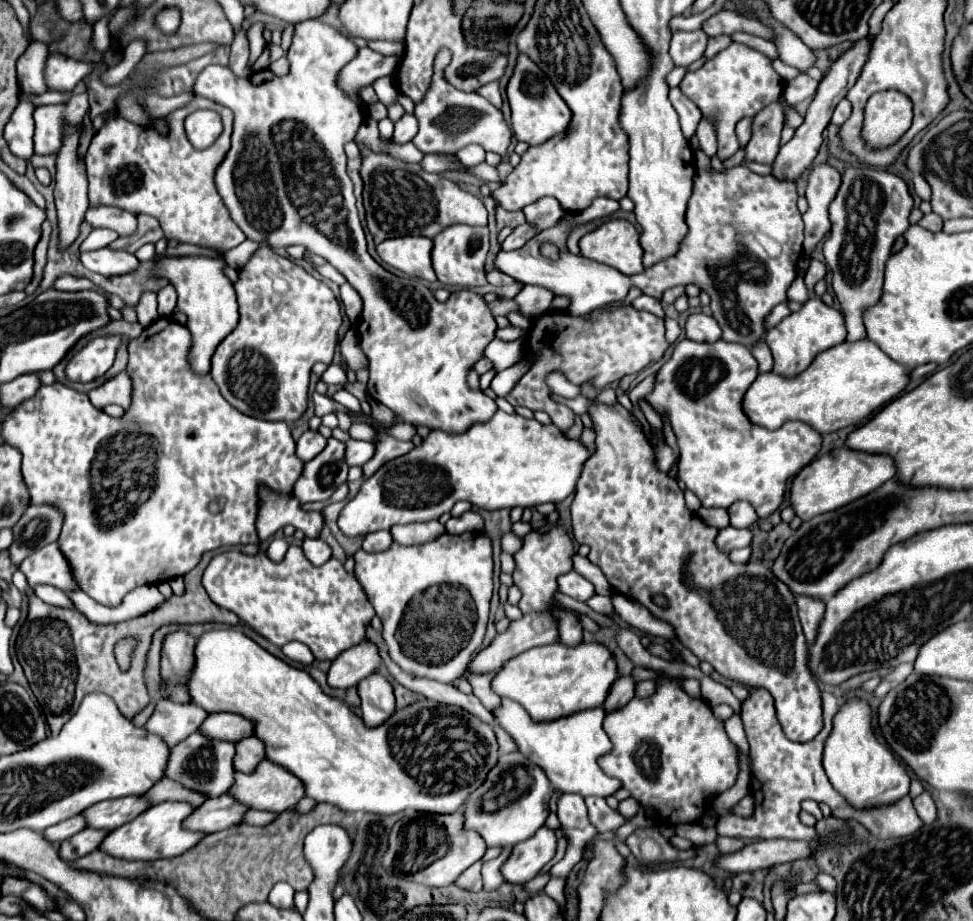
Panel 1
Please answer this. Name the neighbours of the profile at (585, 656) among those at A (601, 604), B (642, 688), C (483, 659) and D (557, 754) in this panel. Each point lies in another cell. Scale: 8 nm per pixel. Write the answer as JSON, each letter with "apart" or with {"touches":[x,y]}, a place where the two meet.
{"A":"apart","B":"apart","C":{"touches":[527,649]},"D":{"touches":[546,720]}}

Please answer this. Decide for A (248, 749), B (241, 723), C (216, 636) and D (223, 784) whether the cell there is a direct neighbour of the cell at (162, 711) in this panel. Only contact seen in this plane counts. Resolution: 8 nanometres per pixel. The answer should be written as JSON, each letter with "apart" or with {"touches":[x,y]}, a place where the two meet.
{"A":"apart","B":{"touches":[203,721]},"C":{"touches":[200,706]},"D":{"touches":[184,739]}}

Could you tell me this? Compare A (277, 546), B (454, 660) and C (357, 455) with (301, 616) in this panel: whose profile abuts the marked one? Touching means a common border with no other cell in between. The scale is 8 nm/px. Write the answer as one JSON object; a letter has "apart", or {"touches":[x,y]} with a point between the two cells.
{"A":{"touches":[279,560]},"B":{"touches":[364,592]},"C":"apart"}

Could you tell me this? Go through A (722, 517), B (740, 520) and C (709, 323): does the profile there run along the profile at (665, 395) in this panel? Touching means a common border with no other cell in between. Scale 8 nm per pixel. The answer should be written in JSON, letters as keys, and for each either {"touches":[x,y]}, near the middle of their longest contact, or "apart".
{"A":{"touches":[715,507]},"B":{"touches":[745,501]},"C":{"touches":[702,341]}}

